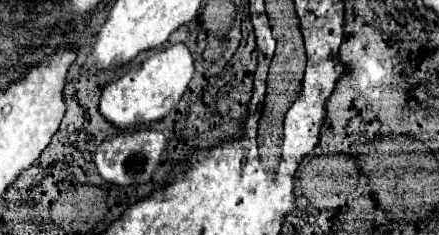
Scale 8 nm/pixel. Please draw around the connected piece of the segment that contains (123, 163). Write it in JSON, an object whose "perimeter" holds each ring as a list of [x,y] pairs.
{"perimeter":[[[131,131],[131,133],[125,133],[125,135],[111,137],[111,139],[103,141],[95,151],[97,171],[107,183],[119,185],[119,187],[147,183],[147,181],[151,181],[155,169],[161,163],[165,143],[167,141],[165,141],[163,133],[159,133],[159,131]]]}

